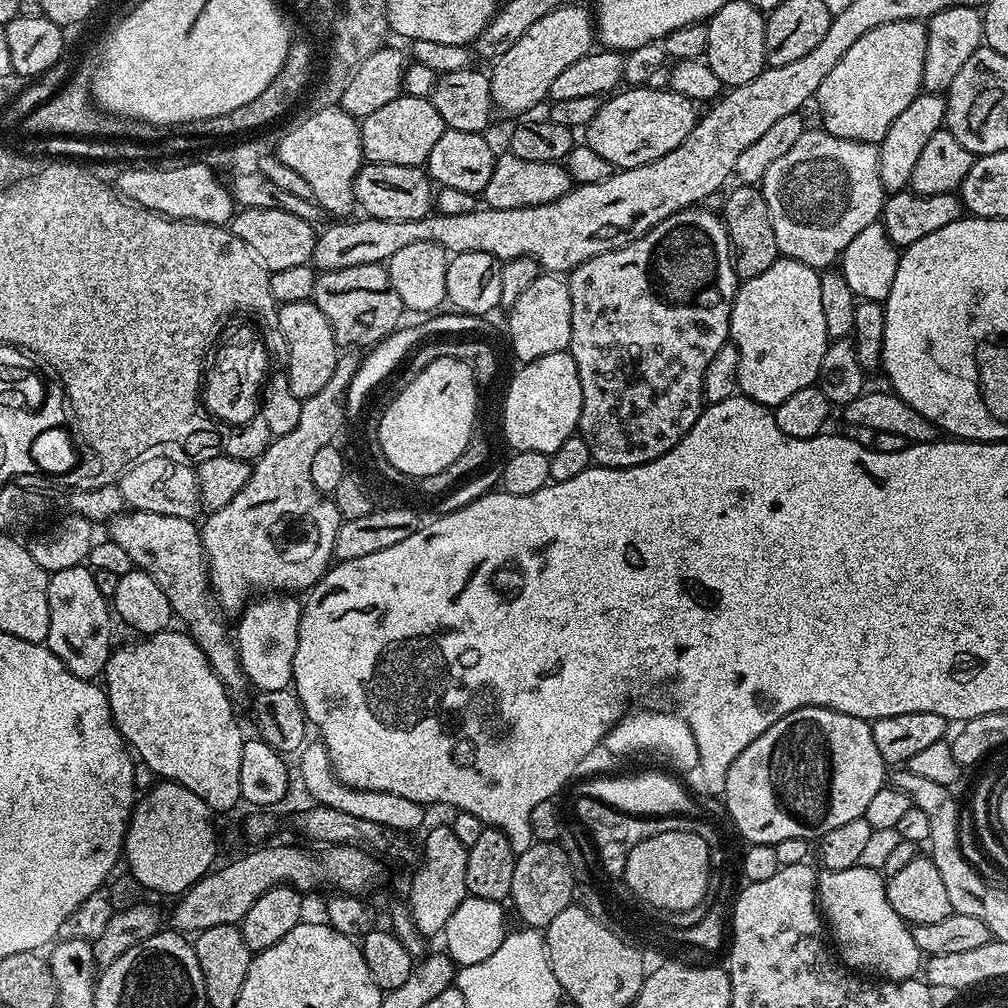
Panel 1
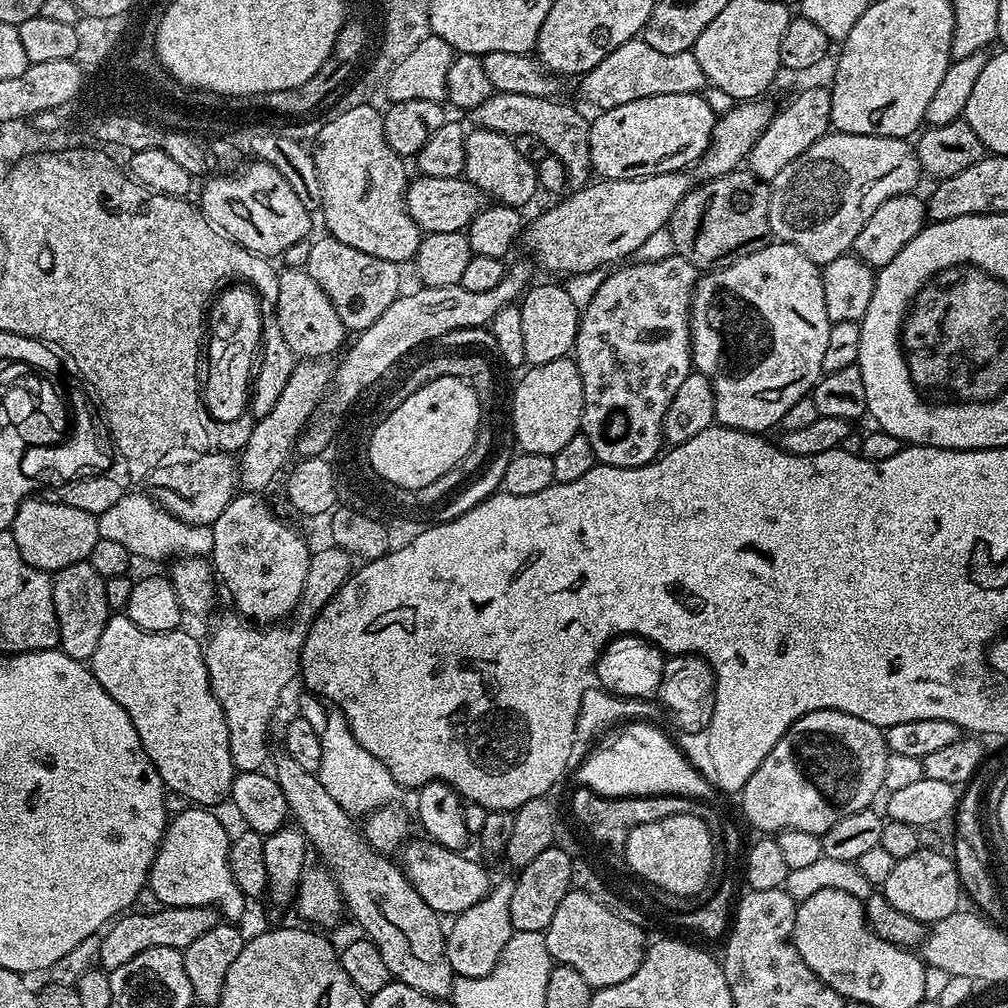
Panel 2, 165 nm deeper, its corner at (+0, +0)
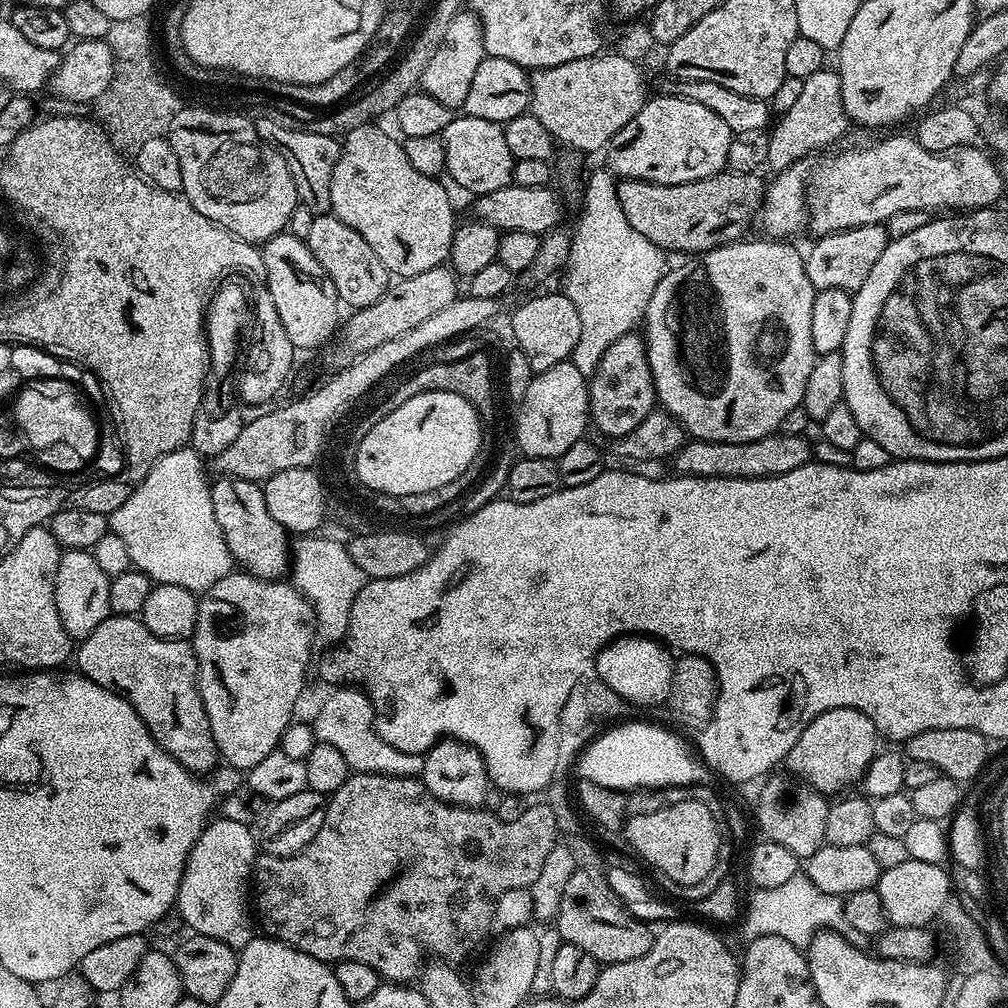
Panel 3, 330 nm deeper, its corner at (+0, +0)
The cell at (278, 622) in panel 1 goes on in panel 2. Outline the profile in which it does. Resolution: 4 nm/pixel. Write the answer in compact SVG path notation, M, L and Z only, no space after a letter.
M237 494L232 501L218 514L218 518L211 524L214 534L214 546L210 563L215 575L228 587L236 608L245 621L255 622L260 626L271 626L277 622L284 622L295 613L300 605L300 595L306 582L308 568L312 564L310 547L300 537L296 528L291 528L280 516L272 513L270 505L264 501L260 494Z

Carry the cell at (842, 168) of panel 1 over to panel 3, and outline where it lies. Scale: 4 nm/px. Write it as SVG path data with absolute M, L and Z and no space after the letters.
M908 134L880 140L869 148L840 152L825 164L817 168L815 165L806 193L807 231L819 238L847 228L884 224L902 210L931 213L932 208L975 210L993 207L1004 192L1004 176L996 169L997 161L983 147L964 147L968 146L957 147L954 155L952 152L931 152L916 141L915 135Z

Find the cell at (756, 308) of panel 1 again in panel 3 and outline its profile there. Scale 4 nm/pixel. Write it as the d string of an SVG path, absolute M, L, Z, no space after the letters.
M741 238L730 244L722 244L718 248L711 248L709 252L697 255L689 264L680 264L676 269L674 267L668 270L664 277L658 282L657 289L654 290L653 297L650 298L648 309L642 321L642 335L648 345L648 361L650 362L650 370L654 378L654 386L656 387L656 399L659 407L665 412L669 412L680 425L683 426L685 433L693 440L709 440L710 442L754 442L758 438L766 438L771 432L780 431L780 423L782 418L786 418L786 414L790 414L790 410L801 407L804 403L804 395L806 394L806 381L810 379L810 370L814 370L814 362L818 353L814 350L814 338L810 338L810 318L814 318L814 298L818 291L810 282L810 278L806 274L806 266L804 265L804 256L796 248L791 248L791 243L785 242L780 238L759 238L760 240L748 240L749 238Z

